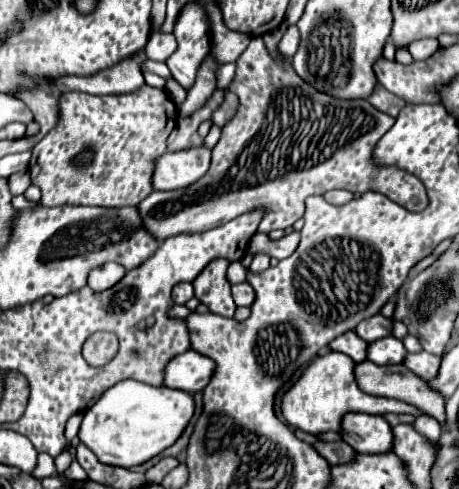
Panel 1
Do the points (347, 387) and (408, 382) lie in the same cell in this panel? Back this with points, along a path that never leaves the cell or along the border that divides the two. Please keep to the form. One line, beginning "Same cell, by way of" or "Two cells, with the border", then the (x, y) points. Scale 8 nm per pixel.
Two cells, with the border (357, 364), (355, 368), (356, 381), (359, 383), (362, 391), (368, 392), (370, 395), (397, 399), (404, 403), (409, 403), (418, 410), (418, 413)

